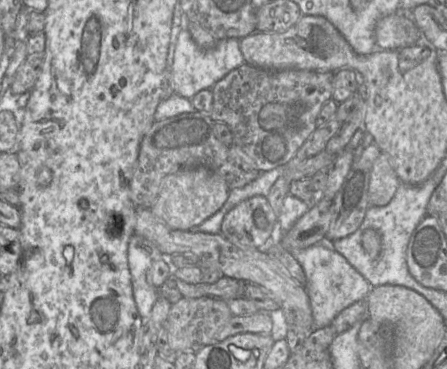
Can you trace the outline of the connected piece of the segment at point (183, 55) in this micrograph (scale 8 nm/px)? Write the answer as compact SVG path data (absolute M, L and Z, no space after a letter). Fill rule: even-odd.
M184 25L177 37L170 71L170 86L174 93L169 98L160 101L154 113L154 121L196 111L190 99L201 90L211 89L215 83L244 63L239 39L221 39L213 48L202 49L192 38L188 26Z

